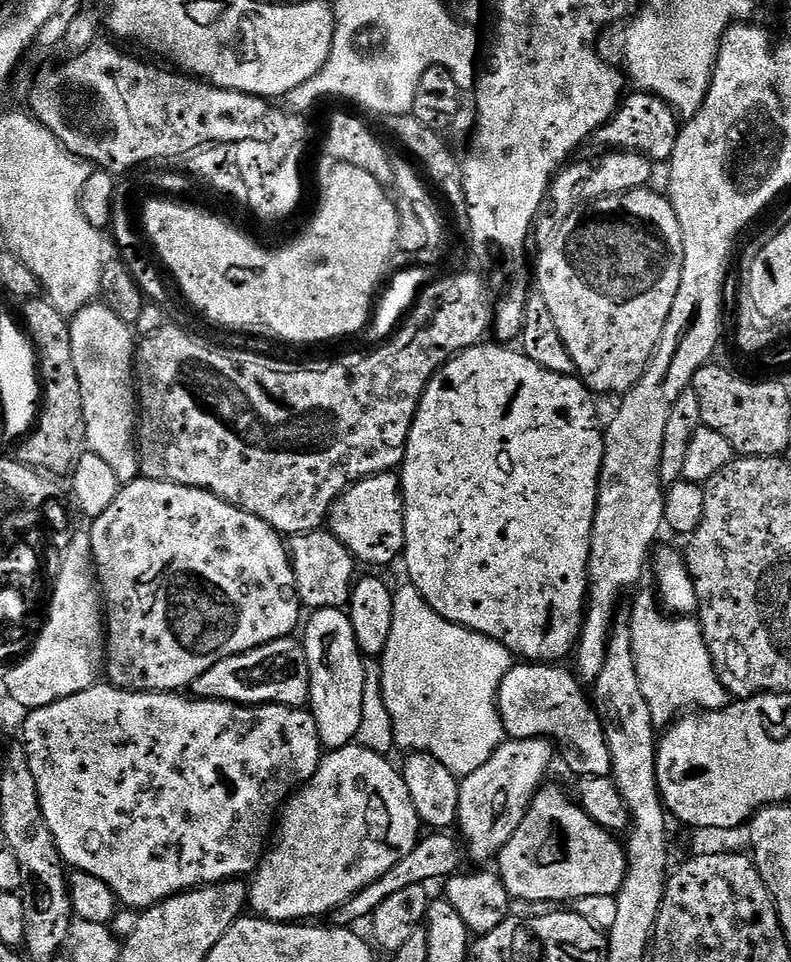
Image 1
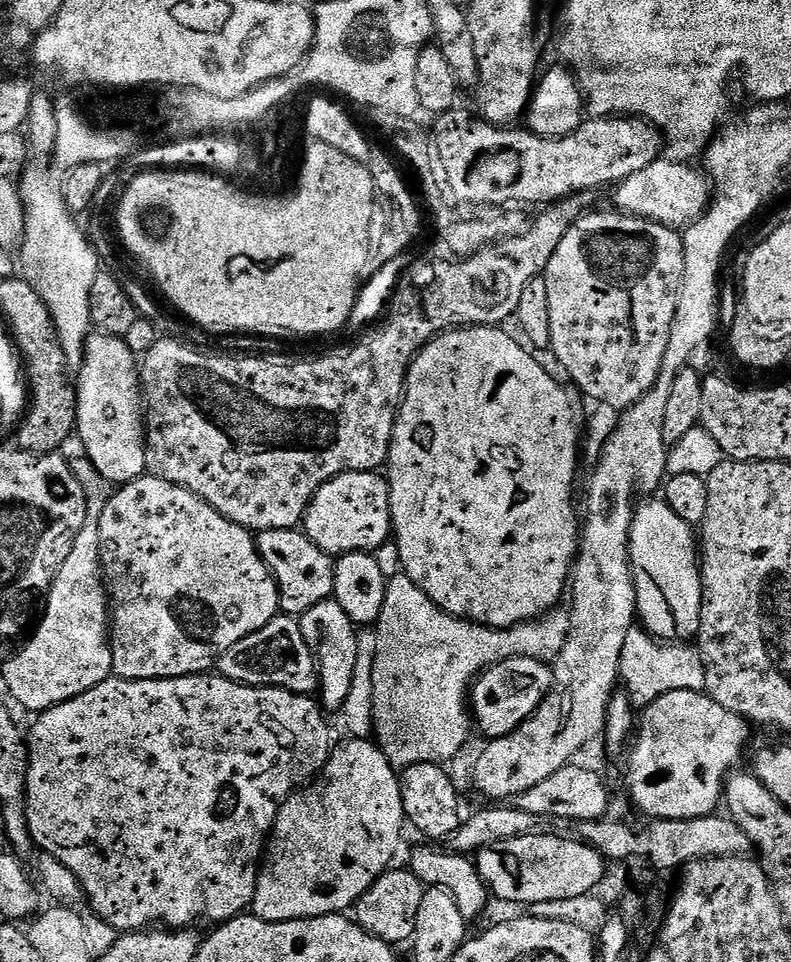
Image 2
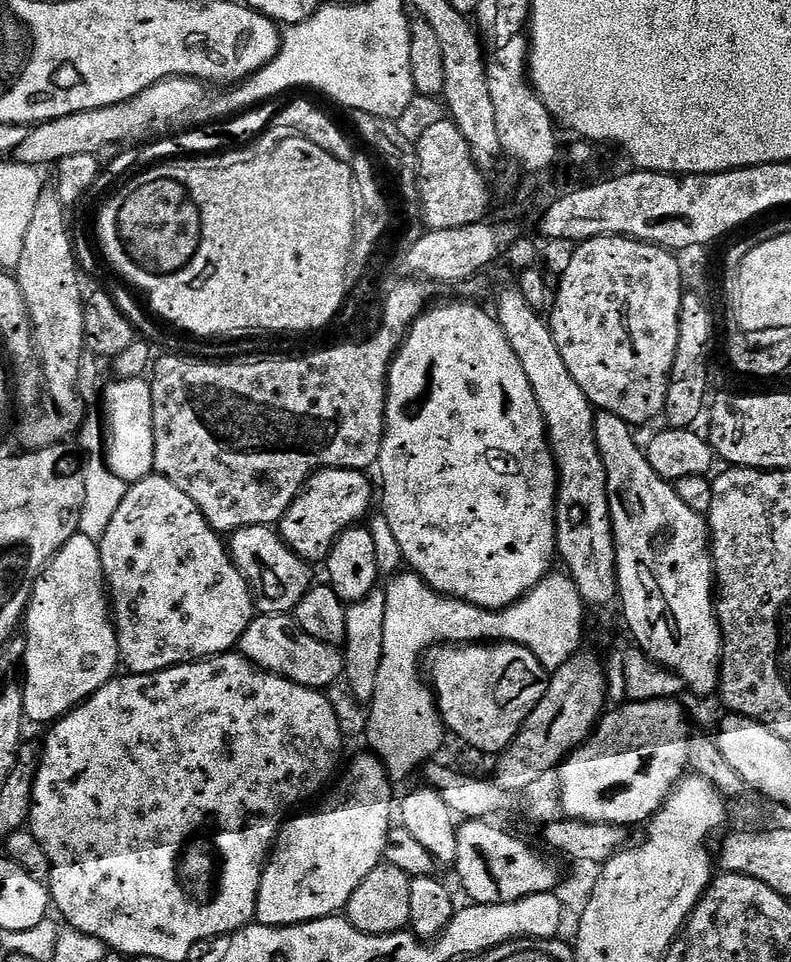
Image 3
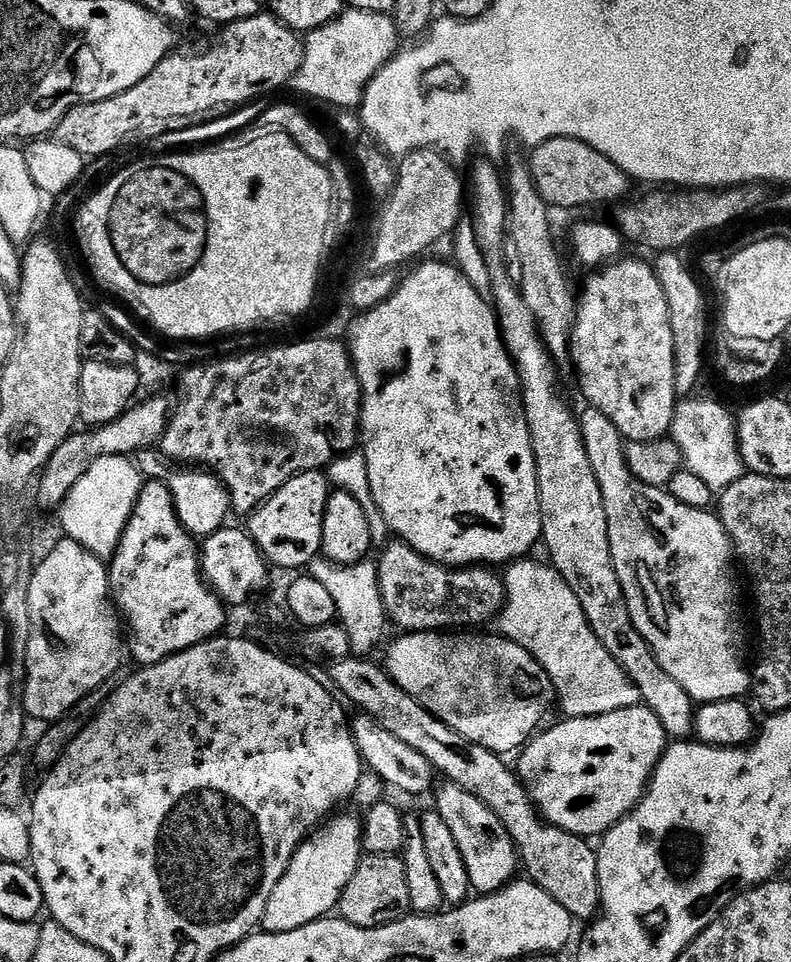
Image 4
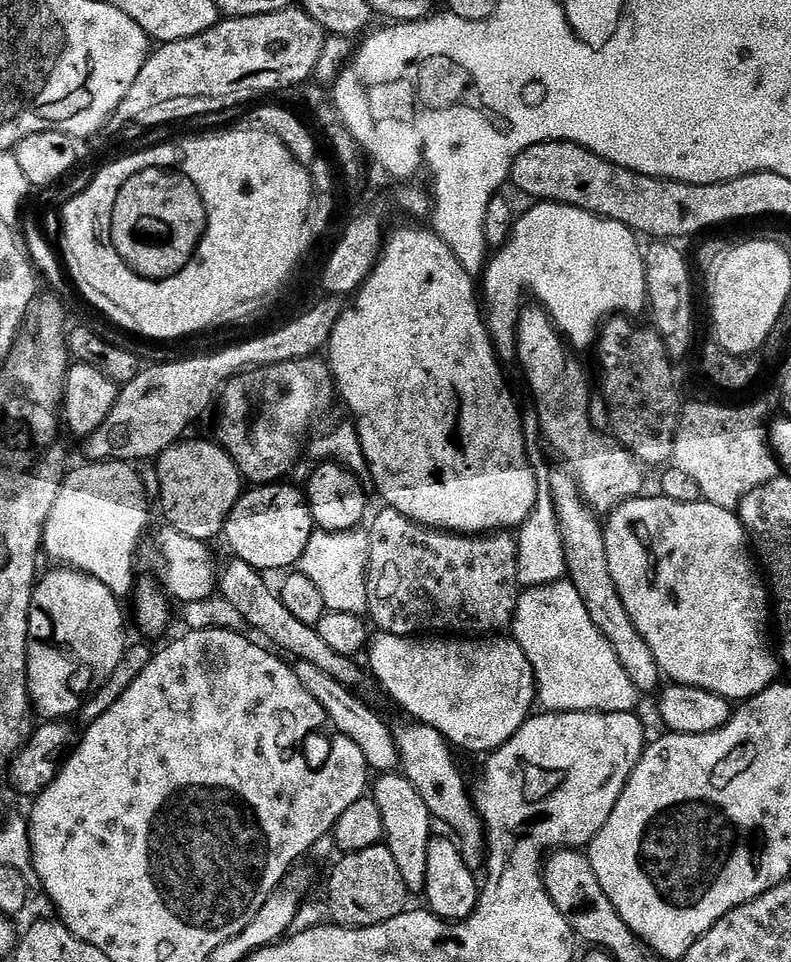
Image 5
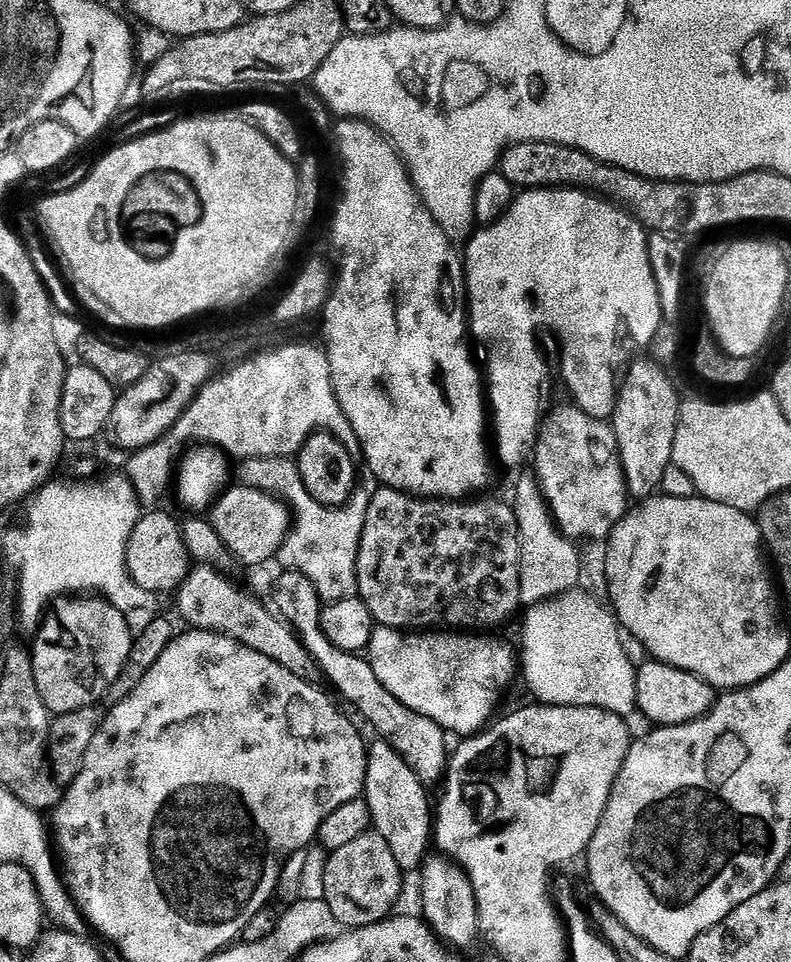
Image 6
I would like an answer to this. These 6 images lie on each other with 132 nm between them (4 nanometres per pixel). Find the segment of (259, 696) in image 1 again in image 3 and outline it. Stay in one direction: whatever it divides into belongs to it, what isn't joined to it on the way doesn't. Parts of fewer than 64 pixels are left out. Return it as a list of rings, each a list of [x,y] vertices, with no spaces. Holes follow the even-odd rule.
[[[270,612],[253,616],[250,626],[242,634],[238,645],[239,655],[248,659],[264,672],[286,678],[307,688],[328,690],[344,674],[344,653],[337,645],[314,638],[297,622],[295,615]]]

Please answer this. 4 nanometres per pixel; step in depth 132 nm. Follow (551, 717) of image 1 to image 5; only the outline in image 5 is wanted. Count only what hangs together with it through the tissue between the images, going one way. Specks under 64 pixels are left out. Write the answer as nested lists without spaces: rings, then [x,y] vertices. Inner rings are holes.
[[[377,631],[366,649],[367,656],[377,682],[392,695],[394,703],[401,704],[413,721],[441,732],[449,745],[468,752],[495,752],[533,715],[538,700],[536,675],[522,646],[504,634],[483,638],[413,638]]]

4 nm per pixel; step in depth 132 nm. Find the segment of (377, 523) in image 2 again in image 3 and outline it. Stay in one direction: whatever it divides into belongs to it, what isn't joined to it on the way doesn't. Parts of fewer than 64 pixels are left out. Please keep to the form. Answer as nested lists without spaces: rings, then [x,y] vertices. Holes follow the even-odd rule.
[[[321,468],[313,472],[280,519],[280,537],[304,560],[327,561],[338,537],[348,528],[359,525],[373,511],[372,484],[364,476],[367,475],[355,468]]]

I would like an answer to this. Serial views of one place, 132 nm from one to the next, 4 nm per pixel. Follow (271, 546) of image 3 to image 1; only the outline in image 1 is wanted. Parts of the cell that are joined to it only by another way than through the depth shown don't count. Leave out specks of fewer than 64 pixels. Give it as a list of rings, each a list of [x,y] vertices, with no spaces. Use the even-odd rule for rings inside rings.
[[[331,531],[303,532],[301,536],[291,537],[290,555],[296,589],[305,609],[343,609],[347,605],[348,599],[352,597],[352,585],[358,576],[358,561],[345,544],[338,542],[338,538]]]

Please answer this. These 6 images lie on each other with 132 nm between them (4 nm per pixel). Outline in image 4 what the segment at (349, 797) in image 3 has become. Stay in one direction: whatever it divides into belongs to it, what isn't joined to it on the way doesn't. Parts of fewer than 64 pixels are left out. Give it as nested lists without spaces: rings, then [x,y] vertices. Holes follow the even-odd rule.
[[[336,814],[315,829],[292,855],[286,874],[274,886],[262,921],[265,932],[298,930],[315,920],[323,920],[339,905],[342,890],[354,878],[362,859],[362,824],[352,816]]]

